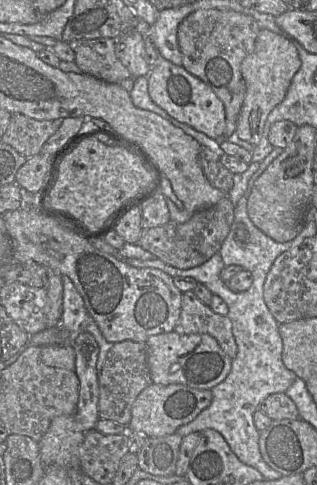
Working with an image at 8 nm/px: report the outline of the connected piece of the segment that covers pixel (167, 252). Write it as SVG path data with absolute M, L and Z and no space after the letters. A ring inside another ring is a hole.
M224 197L212 207L195 212L185 223L168 222L155 228L142 229L137 244L174 268L200 266L219 252L234 222L234 209L232 201Z

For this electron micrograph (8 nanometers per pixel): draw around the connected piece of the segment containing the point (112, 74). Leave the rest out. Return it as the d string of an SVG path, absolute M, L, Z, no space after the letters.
M114 39L73 40L68 44L75 53L74 63L82 73L116 84L131 77L116 55Z

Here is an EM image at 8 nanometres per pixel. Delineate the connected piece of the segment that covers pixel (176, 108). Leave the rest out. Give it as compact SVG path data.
M158 55L156 64L151 67L147 80L150 98L170 116L212 139L220 140L224 137L226 126L224 105L203 81L161 55Z

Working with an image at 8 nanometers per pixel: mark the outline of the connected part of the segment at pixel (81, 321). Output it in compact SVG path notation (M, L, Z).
M65 275L61 276L63 283L63 311L59 326L66 329L70 334L86 332L94 337L99 348L96 364L96 369L99 373L107 353L114 343L108 342L103 337L95 321L86 310L84 301L72 281Z

